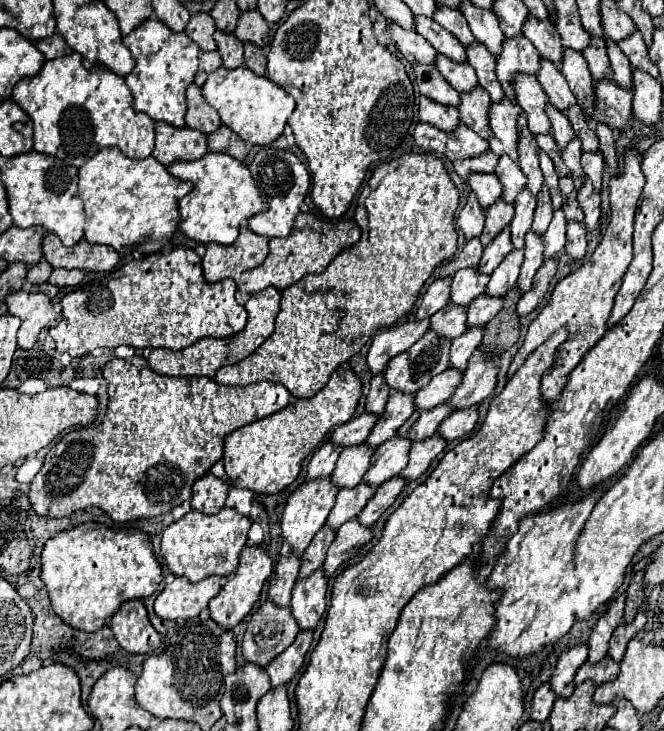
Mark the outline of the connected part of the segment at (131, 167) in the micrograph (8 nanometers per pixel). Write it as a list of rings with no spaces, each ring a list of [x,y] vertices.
[[[117,147],[103,149],[79,169],[79,197],[83,199],[87,213],[85,239],[89,243],[109,245],[117,253],[131,253],[141,257],[159,253],[173,239],[173,233],[179,227],[179,211],[177,211],[179,199],[191,191],[193,191],[191,183],[173,177],[167,171],[167,167],[163,167],[155,157],[129,159],[121,155]]]

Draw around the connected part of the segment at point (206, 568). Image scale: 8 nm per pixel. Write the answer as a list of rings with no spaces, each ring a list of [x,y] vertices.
[[[223,507],[217,515],[189,511],[163,531],[161,555],[171,573],[183,575],[193,583],[209,575],[231,575],[239,565],[239,553],[247,543],[249,527],[249,517],[237,513],[235,509]]]

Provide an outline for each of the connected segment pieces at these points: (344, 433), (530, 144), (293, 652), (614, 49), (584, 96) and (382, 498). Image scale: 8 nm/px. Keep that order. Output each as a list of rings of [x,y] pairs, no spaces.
[[[363,413],[355,419],[351,419],[349,423],[343,423],[339,427],[333,429],[331,433],[331,441],[339,443],[341,447],[349,447],[349,445],[361,445],[363,439],[367,439],[367,435],[371,433],[371,429],[375,427],[379,415],[373,413]]]
[[[523,113],[517,117],[517,131],[519,131],[519,167],[527,177],[527,189],[533,195],[537,195],[539,187],[543,185],[543,173],[537,161],[539,147],[533,133],[527,127],[527,119],[523,117]]]
[[[299,631],[297,639],[265,667],[271,679],[271,687],[279,687],[293,679],[293,675],[301,669],[305,653],[309,651],[311,643],[313,643],[313,631]]]
[[[607,39],[607,53],[609,53],[609,61],[611,61],[613,79],[615,79],[621,87],[631,89],[631,75],[633,75],[633,69],[631,69],[629,59],[623,55],[623,51],[619,51],[617,43],[611,41],[611,39]]]
[[[565,49],[563,51],[563,63],[561,63],[561,73],[569,83],[569,89],[577,97],[577,103],[583,111],[591,113],[595,105],[595,93],[591,89],[593,77],[589,73],[589,67],[579,51]]]
[[[395,477],[395,479],[389,479],[387,483],[383,483],[377,493],[373,495],[373,499],[365,505],[365,509],[359,513],[359,521],[361,525],[365,527],[371,527],[393,503],[395,499],[399,497],[399,493],[405,489],[407,481],[403,477]]]

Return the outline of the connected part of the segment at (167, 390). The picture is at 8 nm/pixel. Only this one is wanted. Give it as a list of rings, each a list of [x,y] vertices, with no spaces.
[[[137,355],[133,359],[129,359],[129,361],[123,361],[123,359],[109,361],[105,365],[105,369],[103,369],[103,375],[105,375],[107,385],[109,385],[109,407],[107,407],[105,419],[103,419],[103,423],[99,427],[81,427],[81,429],[75,429],[75,431],[63,435],[61,441],[55,447],[51,447],[51,451],[45,457],[45,463],[43,463],[41,471],[35,475],[33,483],[31,483],[31,489],[29,489],[31,509],[37,515],[59,519],[59,517],[67,517],[67,515],[71,515],[75,511],[85,511],[87,507],[99,507],[113,519],[113,523],[131,523],[131,521],[137,521],[137,519],[151,519],[151,517],[169,513],[173,507],[181,505],[183,501],[187,501],[191,497],[193,483],[199,477],[203,477],[223,457],[223,439],[225,439],[225,435],[229,435],[231,431],[235,431],[235,429],[239,429],[243,425],[249,425],[249,423],[253,423],[257,419],[263,419],[263,417],[271,415],[271,413],[277,413],[279,409],[283,409],[289,403],[289,391],[281,383],[261,381],[261,383],[247,385],[247,387],[225,387],[225,385],[217,385],[209,377],[165,377],[165,375],[157,375],[155,371],[151,371],[147,361],[143,357],[137,357]]]

